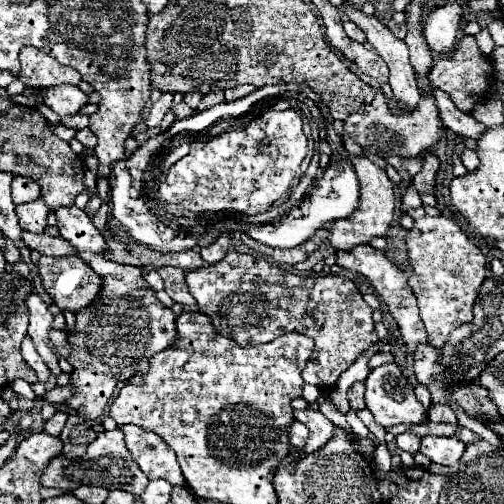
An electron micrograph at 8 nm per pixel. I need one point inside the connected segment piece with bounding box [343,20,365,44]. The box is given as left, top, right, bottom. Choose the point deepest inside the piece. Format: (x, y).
(351, 30)

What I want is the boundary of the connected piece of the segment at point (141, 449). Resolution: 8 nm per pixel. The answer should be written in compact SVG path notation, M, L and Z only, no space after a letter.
M123 426L125 444L139 464L139 468L147 474L149 480L167 480L173 486L185 486L185 478L177 464L175 452L155 434L139 428L139 426Z

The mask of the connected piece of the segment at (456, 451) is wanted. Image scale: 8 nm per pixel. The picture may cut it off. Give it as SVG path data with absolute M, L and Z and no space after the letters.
M425 436L421 440L421 452L437 464L457 464L459 458L465 452L465 444L459 438L437 438L437 436Z

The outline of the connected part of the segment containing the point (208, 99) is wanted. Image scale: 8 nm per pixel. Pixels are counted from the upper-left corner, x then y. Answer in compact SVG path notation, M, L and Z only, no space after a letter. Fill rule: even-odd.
M217 90L217 92L209 92L203 96L203 100L199 102L199 110L207 110L209 106L213 104L221 104L225 98L223 98L223 90Z

